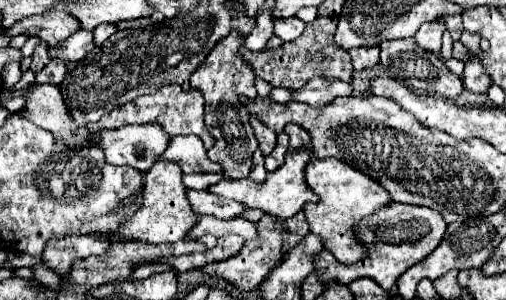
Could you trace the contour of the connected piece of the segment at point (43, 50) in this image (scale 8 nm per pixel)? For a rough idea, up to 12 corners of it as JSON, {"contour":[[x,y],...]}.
{"contour":[[37,45],[31,71],[39,73],[49,63],[47,45]]}

